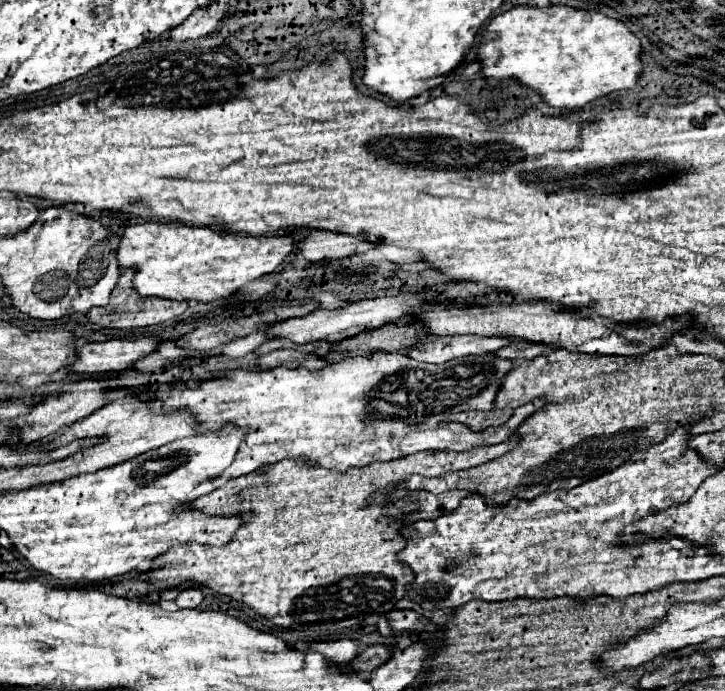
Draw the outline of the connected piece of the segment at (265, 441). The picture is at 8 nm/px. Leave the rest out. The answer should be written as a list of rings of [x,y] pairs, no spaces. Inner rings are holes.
[[[374,352],[368,358],[358,356],[358,358],[346,358],[338,364],[326,364],[322,370],[314,370],[314,372],[310,372],[306,368],[290,370],[290,368],[284,368],[284,366],[278,366],[278,368],[272,368],[272,370],[252,370],[252,372],[236,370],[236,372],[228,372],[224,378],[214,378],[214,380],[200,382],[196,388],[182,388],[180,390],[180,388],[160,386],[158,390],[148,392],[146,396],[150,400],[160,400],[162,402],[162,412],[172,414],[172,412],[182,412],[184,410],[190,416],[194,416],[194,420],[200,424],[198,434],[218,432],[226,424],[234,424],[234,428],[248,428],[244,440],[240,442],[240,448],[236,452],[234,462],[218,478],[206,479],[198,485],[185,498],[186,502],[191,502],[216,490],[228,482],[230,478],[250,474],[250,472],[254,472],[262,466],[276,464],[276,462],[286,460],[286,458],[304,458],[310,466],[322,466],[322,468],[328,468],[328,470],[346,472],[348,468],[360,468],[360,466],[368,466],[372,462],[394,460],[394,458],[402,458],[402,456],[408,456],[408,454],[414,454],[414,452],[424,452],[424,450],[466,452],[466,450],[472,450],[474,446],[488,446],[488,444],[504,442],[516,432],[516,428],[520,426],[520,422],[524,418],[516,416],[516,418],[508,420],[504,426],[488,428],[486,432],[480,432],[480,434],[470,432],[460,422],[440,424],[438,428],[434,428],[434,422],[440,414],[492,408],[494,396],[498,392],[498,384],[502,382],[502,376],[506,376],[506,372],[510,368],[512,368],[512,360],[502,360],[502,358],[496,358],[494,354],[454,358],[446,364],[436,366],[436,364],[424,364],[424,362],[412,360],[412,358],[408,358],[400,352]],[[398,368],[402,368],[404,372],[414,370],[414,390],[408,396],[414,398],[410,402],[412,402],[412,416],[416,416],[416,424],[406,424],[406,420],[370,420],[370,416],[374,416],[374,414],[368,410],[366,392],[370,392],[370,388],[376,388],[378,384],[382,384],[382,380],[386,376],[394,376],[394,372],[398,372]]]

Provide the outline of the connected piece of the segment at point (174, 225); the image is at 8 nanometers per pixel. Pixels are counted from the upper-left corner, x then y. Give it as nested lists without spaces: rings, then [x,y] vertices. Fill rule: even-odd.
[[[144,222],[136,226],[128,226],[118,244],[118,266],[132,268],[134,274],[134,290],[140,296],[156,296],[168,300],[196,300],[196,302],[212,302],[220,298],[228,298],[244,284],[270,274],[278,268],[278,264],[292,252],[294,240],[290,236],[282,238],[266,238],[266,236],[244,236],[230,232],[216,232],[206,226],[188,226],[180,222]]]

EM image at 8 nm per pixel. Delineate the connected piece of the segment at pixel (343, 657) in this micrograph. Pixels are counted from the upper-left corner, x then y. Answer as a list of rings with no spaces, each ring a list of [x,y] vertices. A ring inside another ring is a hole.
[[[348,638],[326,642],[326,644],[324,642],[322,644],[314,642],[312,650],[318,650],[326,658],[326,662],[330,662],[330,664],[346,664],[356,654],[354,652],[354,640],[348,640]]]

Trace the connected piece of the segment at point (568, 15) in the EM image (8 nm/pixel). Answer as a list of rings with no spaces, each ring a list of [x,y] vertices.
[[[516,6],[490,20],[476,50],[476,60],[482,64],[482,78],[488,88],[516,80],[522,86],[532,88],[552,108],[580,108],[610,92],[634,88],[642,70],[640,52],[640,40],[628,32],[626,24],[600,12],[584,12],[570,6]]]

